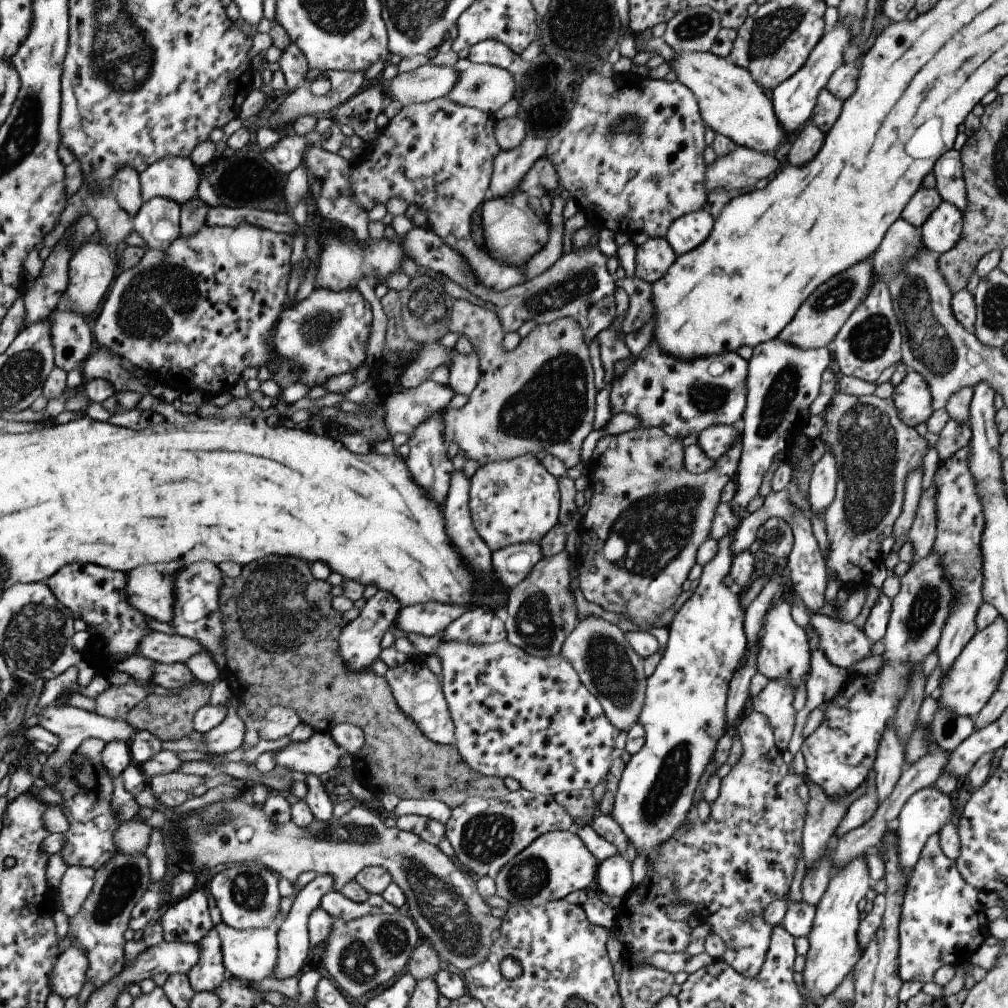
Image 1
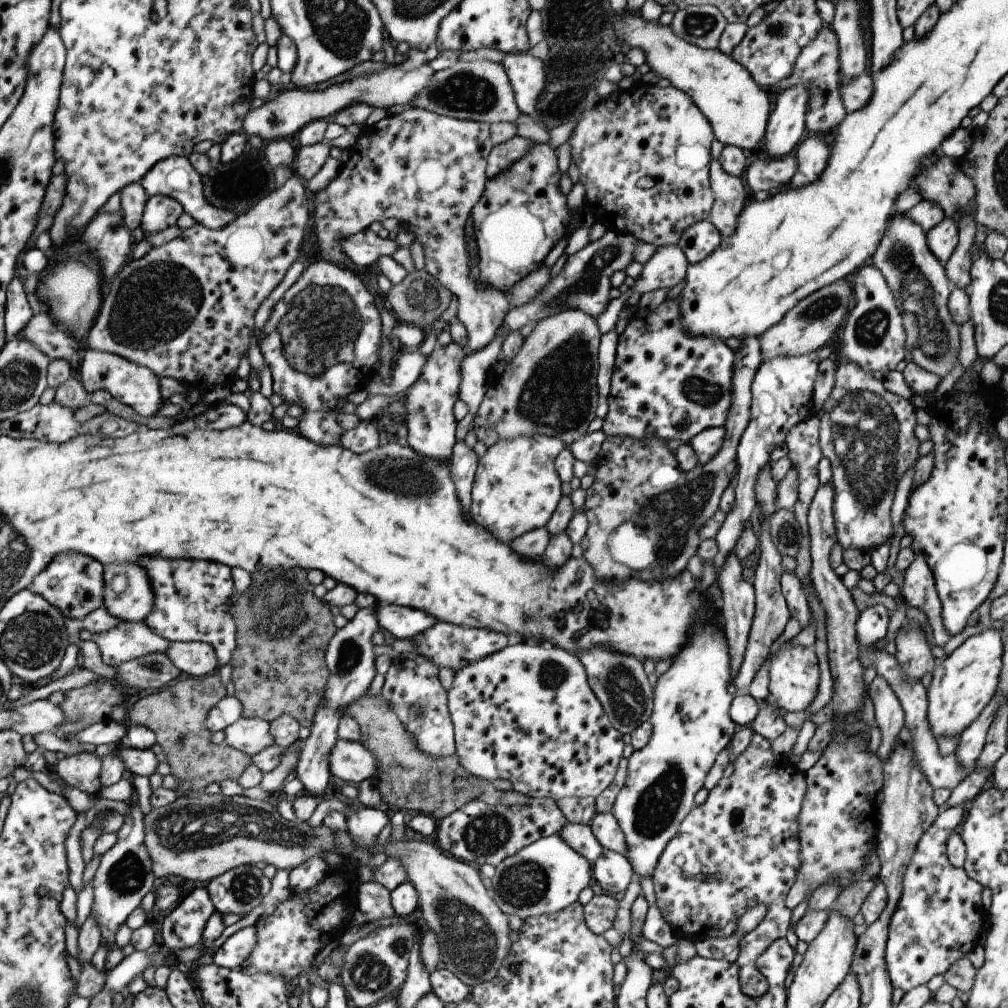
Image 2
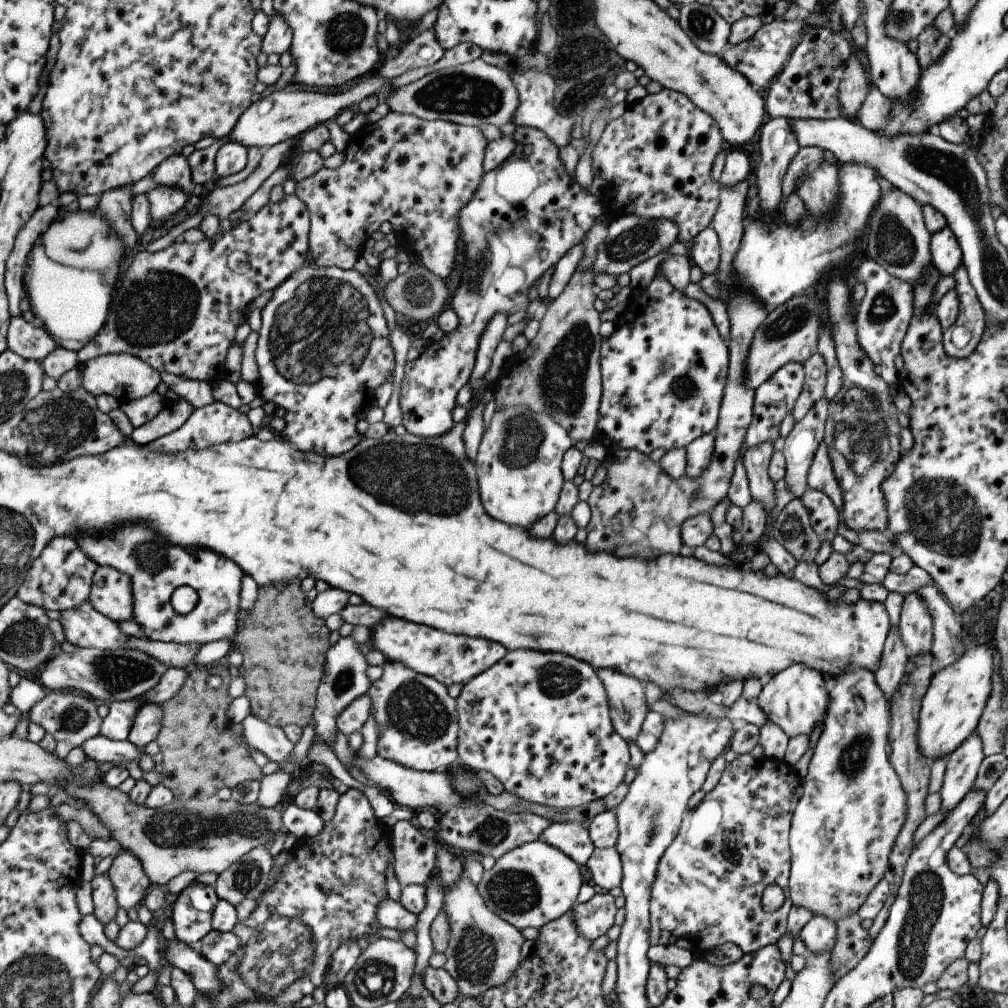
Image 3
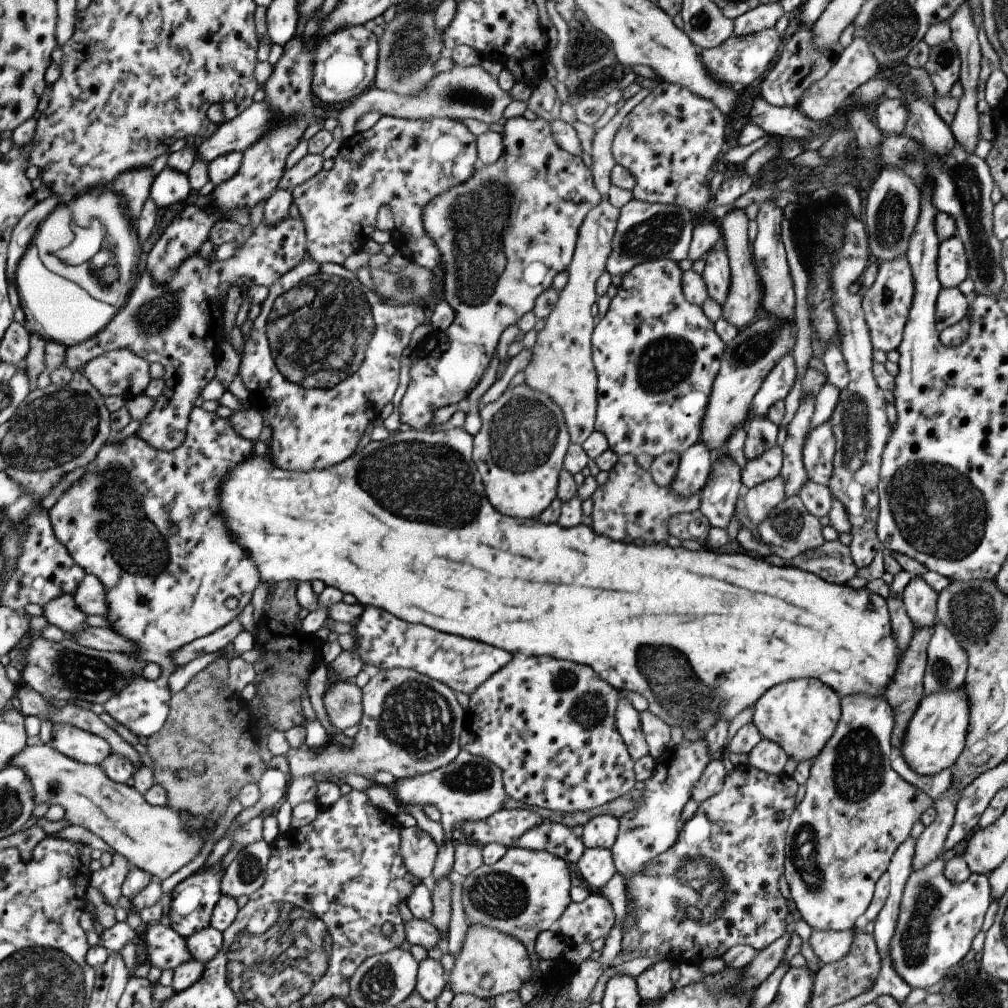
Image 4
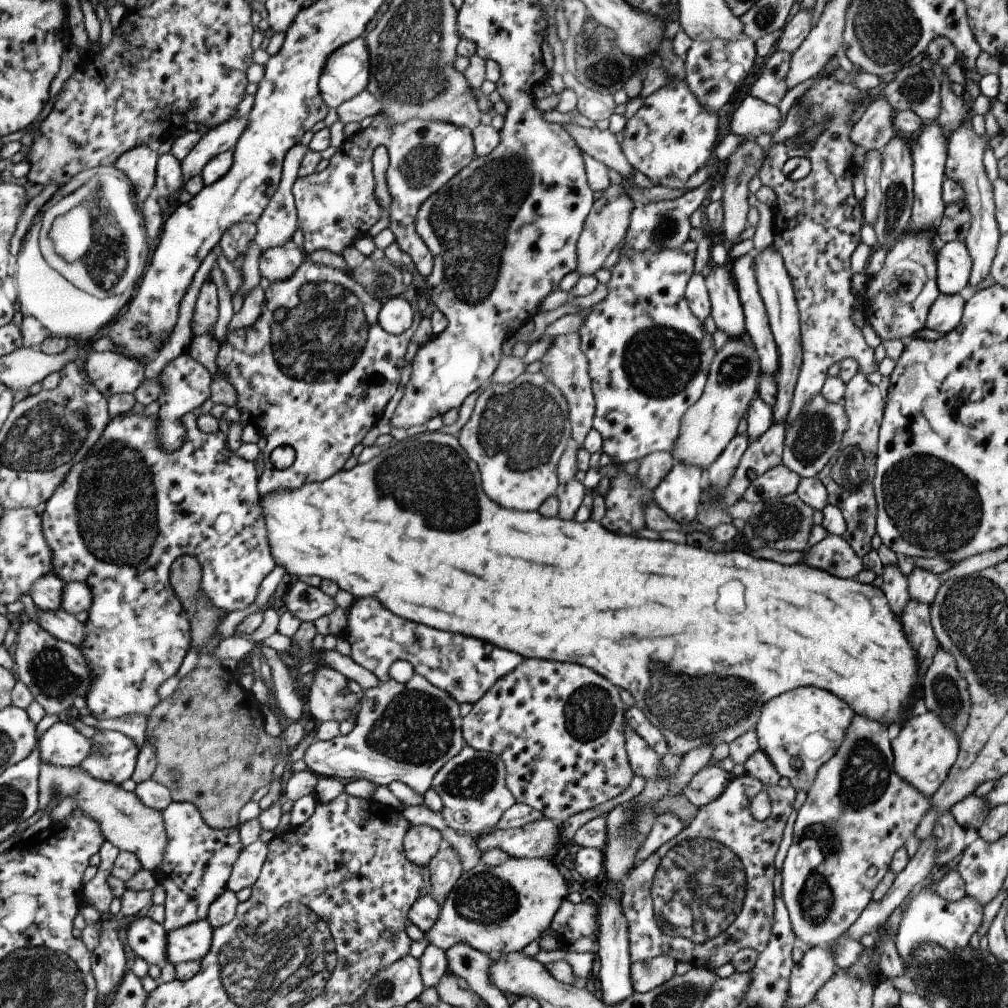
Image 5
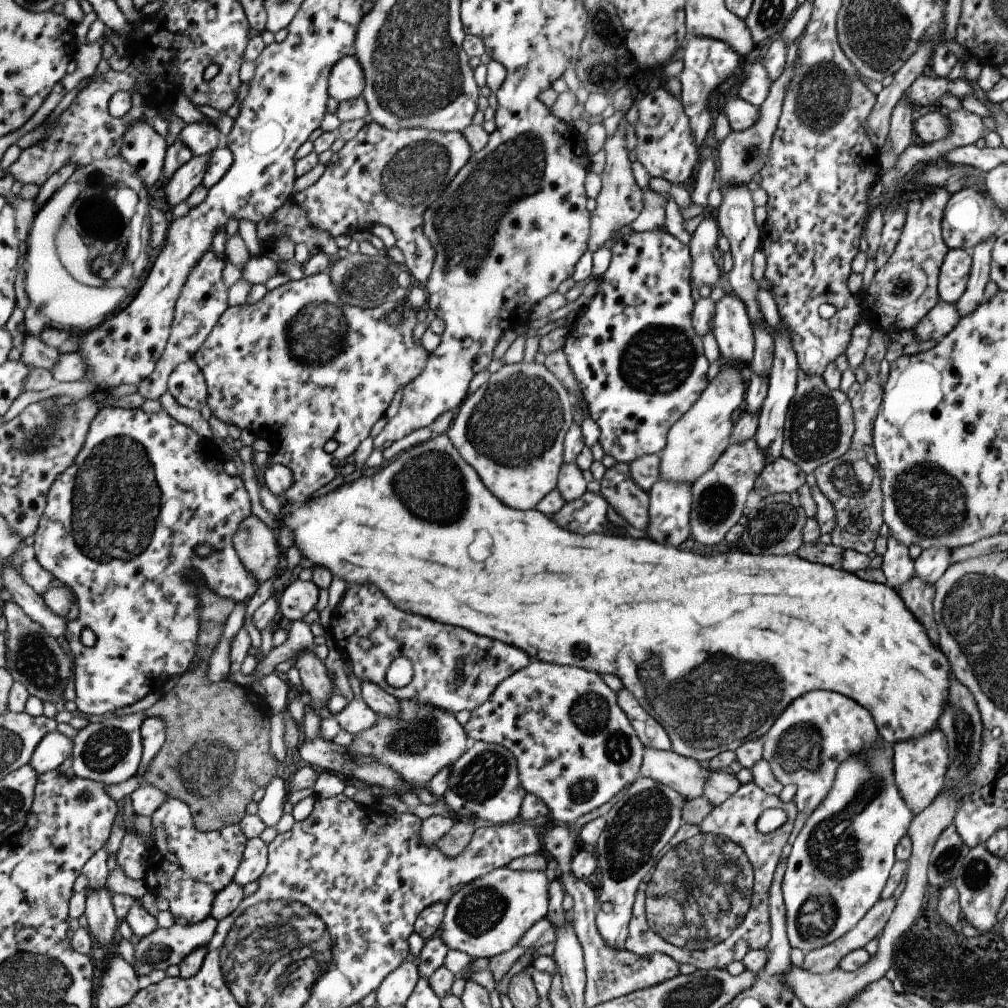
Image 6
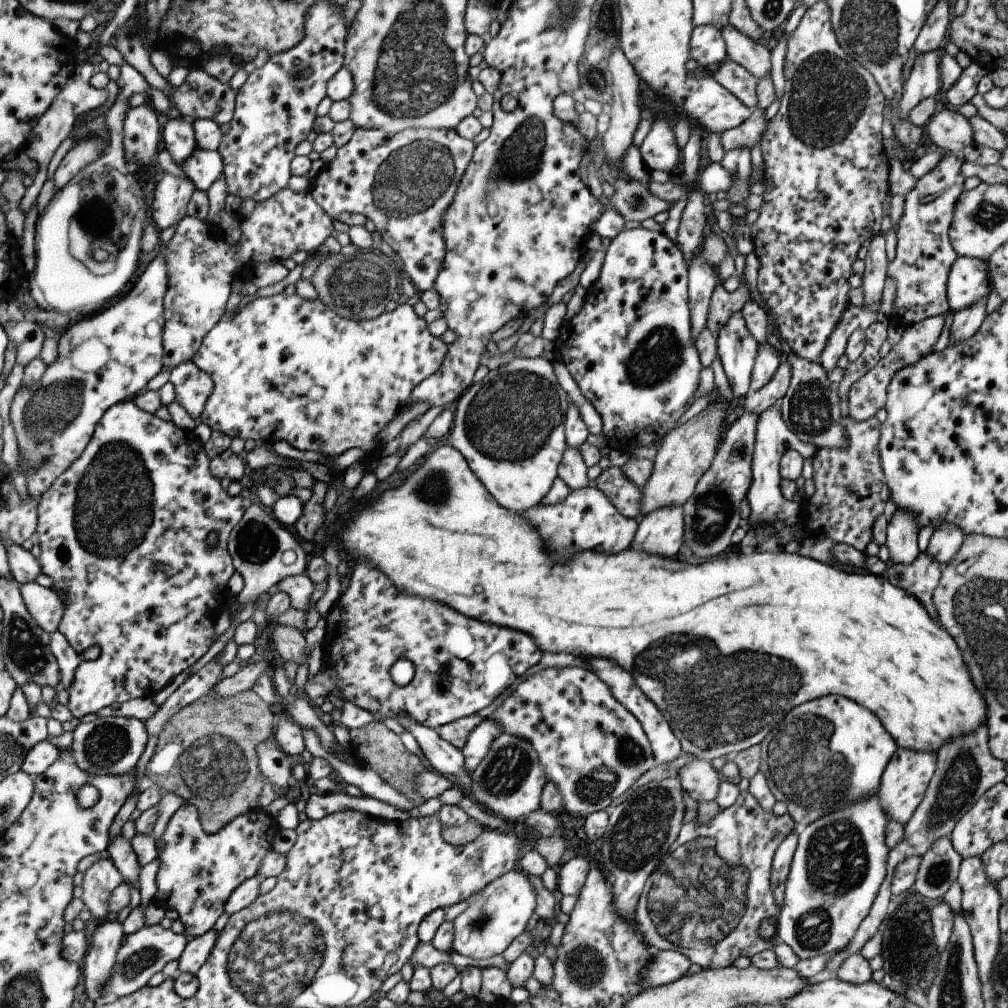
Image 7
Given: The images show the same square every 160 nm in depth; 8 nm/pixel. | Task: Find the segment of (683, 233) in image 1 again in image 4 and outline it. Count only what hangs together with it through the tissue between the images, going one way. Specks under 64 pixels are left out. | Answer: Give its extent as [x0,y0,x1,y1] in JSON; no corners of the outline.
[700,251,730,307]

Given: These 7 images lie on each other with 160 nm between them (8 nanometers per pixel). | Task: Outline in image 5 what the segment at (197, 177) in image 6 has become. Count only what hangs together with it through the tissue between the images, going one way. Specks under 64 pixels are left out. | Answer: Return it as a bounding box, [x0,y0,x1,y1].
[180,119,247,186]

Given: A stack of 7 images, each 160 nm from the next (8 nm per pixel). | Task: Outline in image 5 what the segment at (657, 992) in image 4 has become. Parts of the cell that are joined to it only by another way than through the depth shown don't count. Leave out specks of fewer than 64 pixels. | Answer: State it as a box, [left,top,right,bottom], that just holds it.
[629,955,676,993]

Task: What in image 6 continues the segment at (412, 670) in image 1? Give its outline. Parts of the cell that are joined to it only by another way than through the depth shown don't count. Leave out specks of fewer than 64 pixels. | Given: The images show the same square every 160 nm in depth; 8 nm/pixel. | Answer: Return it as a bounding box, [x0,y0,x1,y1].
[346,699,470,791]

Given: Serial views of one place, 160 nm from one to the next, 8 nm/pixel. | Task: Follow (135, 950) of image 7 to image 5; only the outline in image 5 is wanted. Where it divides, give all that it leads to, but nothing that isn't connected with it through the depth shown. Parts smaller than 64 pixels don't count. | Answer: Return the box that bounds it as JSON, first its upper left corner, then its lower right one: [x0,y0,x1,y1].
[168,918,213,965]

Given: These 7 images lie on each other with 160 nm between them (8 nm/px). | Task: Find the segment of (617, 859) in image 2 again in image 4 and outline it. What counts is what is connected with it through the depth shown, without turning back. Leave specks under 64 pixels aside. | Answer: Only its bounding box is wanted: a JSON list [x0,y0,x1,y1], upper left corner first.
[576,847,616,891]

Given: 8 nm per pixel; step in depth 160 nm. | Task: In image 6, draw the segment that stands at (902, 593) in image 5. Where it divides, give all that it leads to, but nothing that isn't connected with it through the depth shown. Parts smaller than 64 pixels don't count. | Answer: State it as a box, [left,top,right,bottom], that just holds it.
[882,535,913,591]

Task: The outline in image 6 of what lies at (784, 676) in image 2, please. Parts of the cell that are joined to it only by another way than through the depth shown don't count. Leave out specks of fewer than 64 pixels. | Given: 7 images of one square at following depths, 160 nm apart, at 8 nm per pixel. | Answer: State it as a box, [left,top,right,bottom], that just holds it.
[760,692,880,814]

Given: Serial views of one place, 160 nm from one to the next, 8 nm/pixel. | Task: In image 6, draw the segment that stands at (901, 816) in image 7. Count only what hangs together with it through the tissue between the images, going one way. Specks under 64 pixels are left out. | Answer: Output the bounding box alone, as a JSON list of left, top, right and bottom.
[892,730,948,815]

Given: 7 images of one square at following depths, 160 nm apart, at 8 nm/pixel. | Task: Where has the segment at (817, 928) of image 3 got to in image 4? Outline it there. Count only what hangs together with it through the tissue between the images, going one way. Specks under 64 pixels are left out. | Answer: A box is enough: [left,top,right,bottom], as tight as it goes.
[809,929,854,964]

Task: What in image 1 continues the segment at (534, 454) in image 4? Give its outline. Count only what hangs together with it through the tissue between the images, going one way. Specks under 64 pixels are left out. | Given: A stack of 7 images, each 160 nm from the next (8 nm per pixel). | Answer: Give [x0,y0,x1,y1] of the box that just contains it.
[468,454,558,553]

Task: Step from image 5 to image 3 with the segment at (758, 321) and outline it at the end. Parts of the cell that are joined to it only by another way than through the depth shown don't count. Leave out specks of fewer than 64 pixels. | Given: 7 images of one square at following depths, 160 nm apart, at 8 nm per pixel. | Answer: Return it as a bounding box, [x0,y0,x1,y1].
[743,361,803,448]

